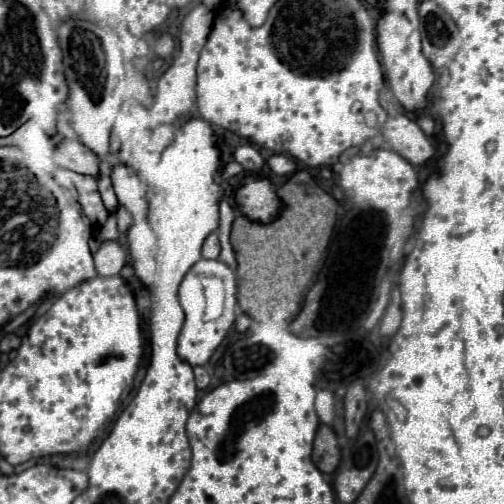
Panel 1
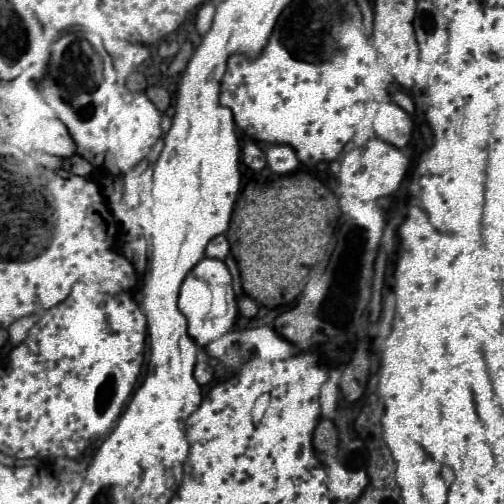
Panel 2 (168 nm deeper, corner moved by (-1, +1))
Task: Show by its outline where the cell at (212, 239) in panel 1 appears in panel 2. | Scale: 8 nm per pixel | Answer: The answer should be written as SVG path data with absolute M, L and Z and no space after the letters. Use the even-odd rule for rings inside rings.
M218 235L218 237L214 237L210 243L208 243L208 247L206 247L206 255L208 257L214 257L214 259L226 259L228 257L228 253L230 253L230 245L228 245L228 241L226 241L226 237L224 235Z

